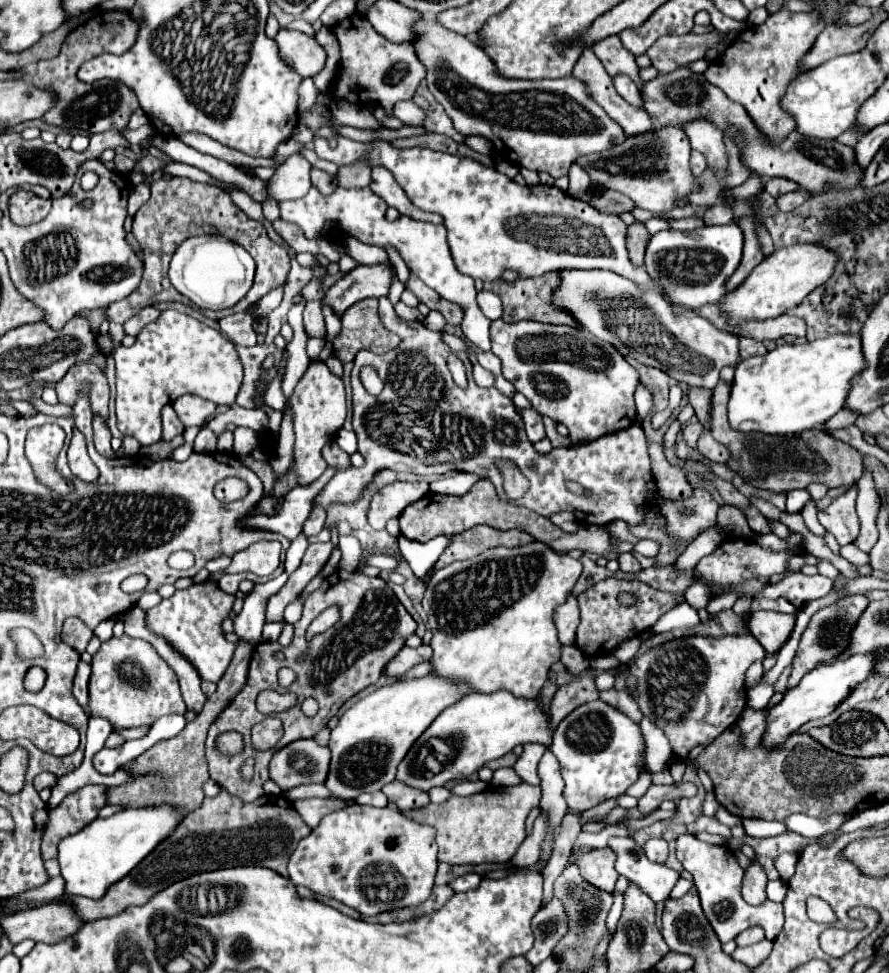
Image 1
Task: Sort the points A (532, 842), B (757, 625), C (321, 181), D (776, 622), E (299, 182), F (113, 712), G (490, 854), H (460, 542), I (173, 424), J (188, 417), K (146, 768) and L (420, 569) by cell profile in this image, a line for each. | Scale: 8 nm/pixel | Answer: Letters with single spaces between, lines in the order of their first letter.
A
B D
C
E
F
G
H
I
J
K
L

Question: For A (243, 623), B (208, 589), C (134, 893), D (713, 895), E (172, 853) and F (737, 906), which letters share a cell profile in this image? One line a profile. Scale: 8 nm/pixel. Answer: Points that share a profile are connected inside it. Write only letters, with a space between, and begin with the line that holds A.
A
B
C E
D F

